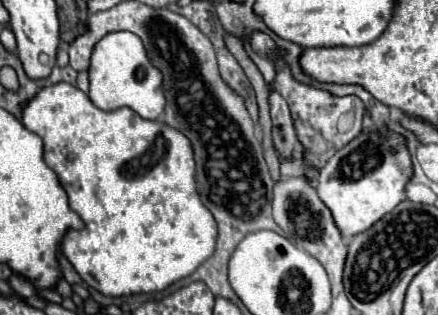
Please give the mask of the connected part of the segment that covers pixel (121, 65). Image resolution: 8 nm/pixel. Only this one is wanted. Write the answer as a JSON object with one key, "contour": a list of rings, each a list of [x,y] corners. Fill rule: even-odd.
{"contour":[[[108,33],[94,47],[90,59],[90,99],[102,111],[116,111],[120,107],[128,107],[138,113],[142,119],[156,121],[164,111],[164,93],[162,93],[162,77],[158,77],[158,69],[150,65],[146,57],[146,49],[134,33]]]}

